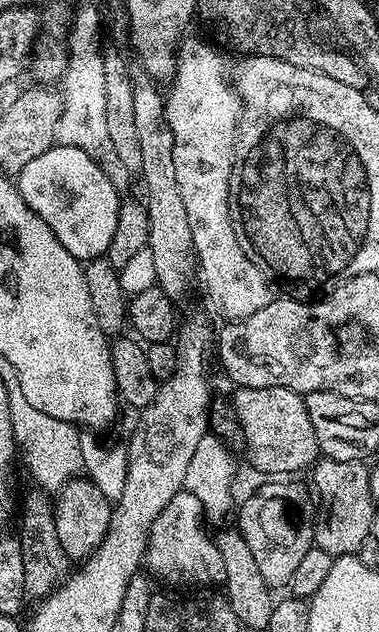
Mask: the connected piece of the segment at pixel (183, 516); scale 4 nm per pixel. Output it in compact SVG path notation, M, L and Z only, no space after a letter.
M186 489L179 492L153 523L147 543L146 566L163 582L177 587L222 584L225 563L222 562L221 551L217 550L212 534L207 533L203 525L205 514L197 497Z

